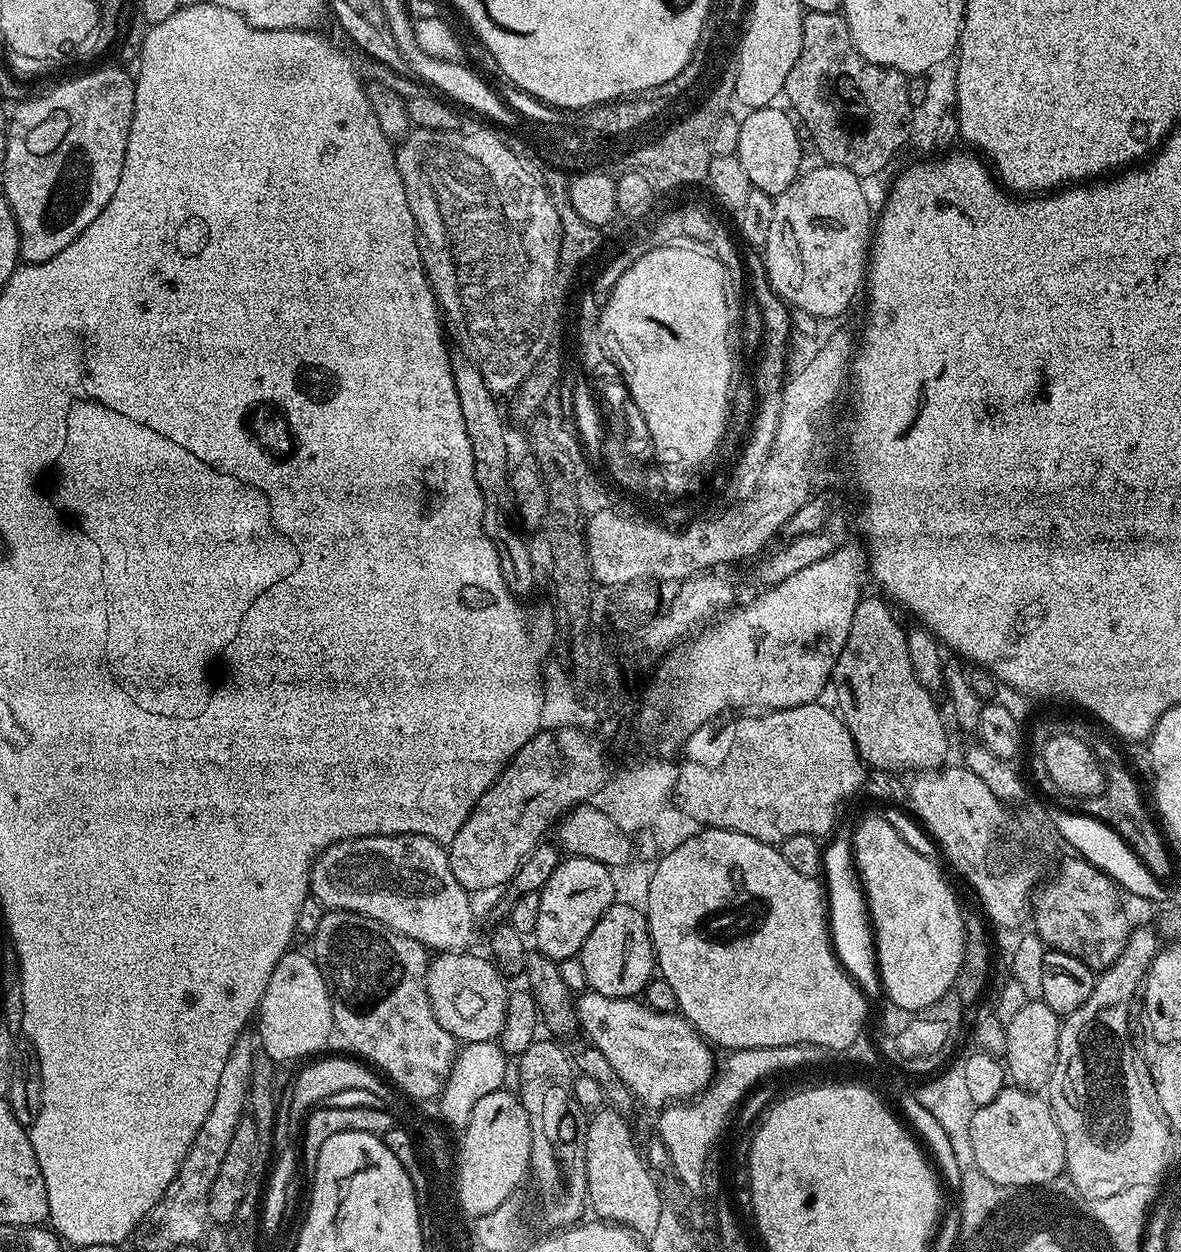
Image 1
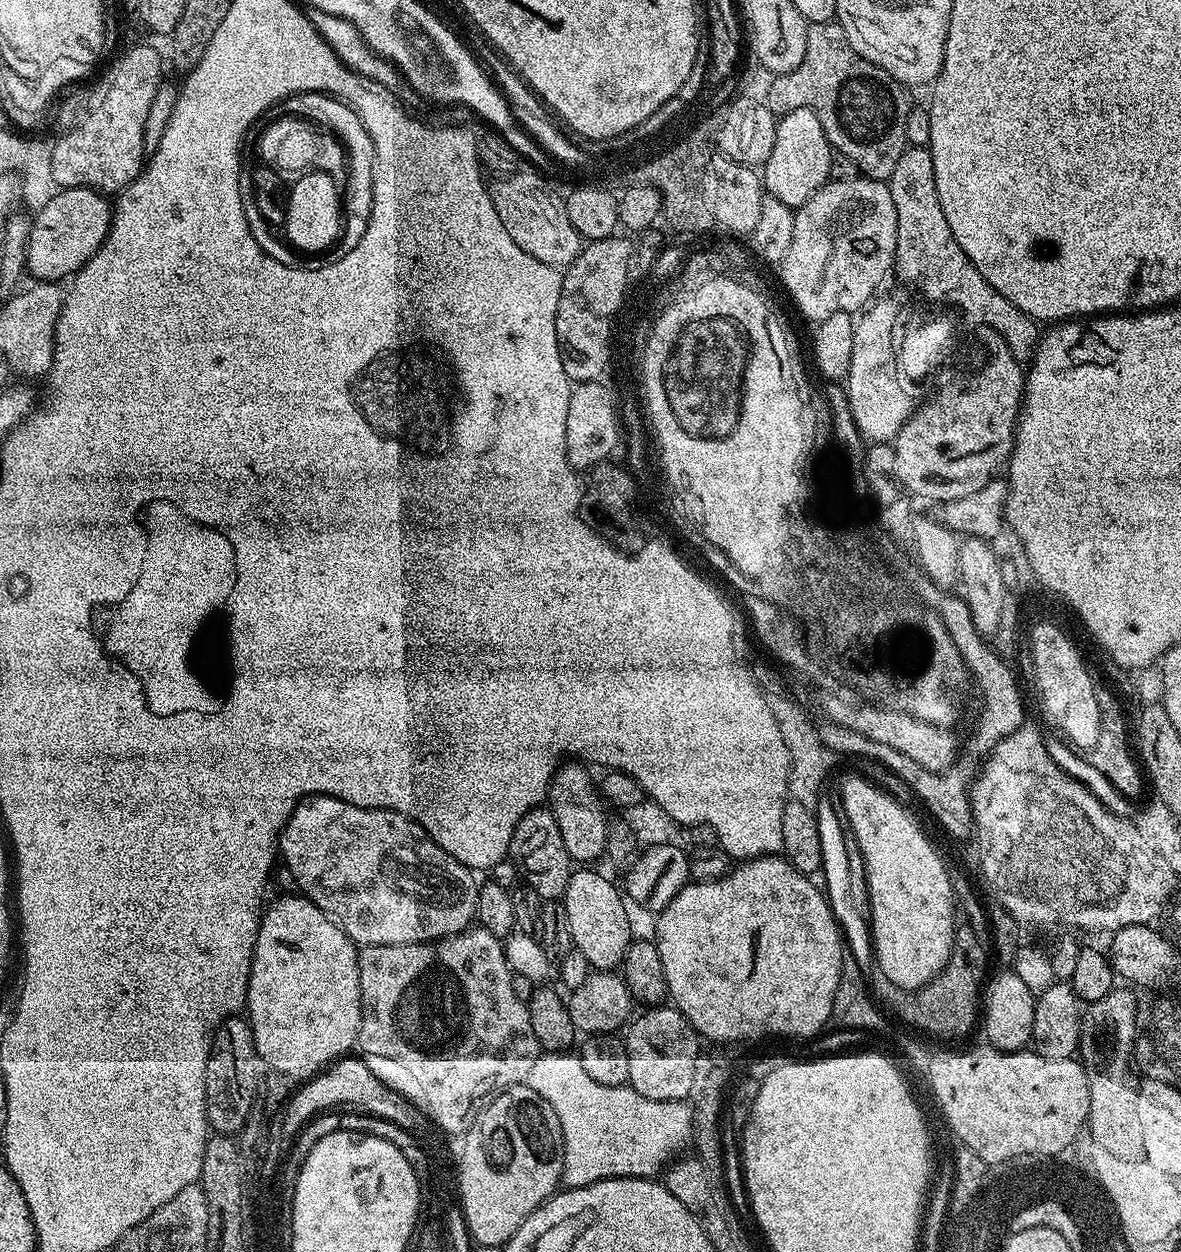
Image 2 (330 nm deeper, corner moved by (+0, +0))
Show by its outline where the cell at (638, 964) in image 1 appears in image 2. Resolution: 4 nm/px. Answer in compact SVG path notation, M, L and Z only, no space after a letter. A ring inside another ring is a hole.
M588 866L581 868L584 868L581 872L580 869L573 871L562 897L562 903L570 922L572 947L577 948L586 957L586 962L593 969L619 969L624 963L628 945L634 939L632 924L628 921L629 905L621 889L617 885L616 889L602 873L591 872L588 869L591 867Z

